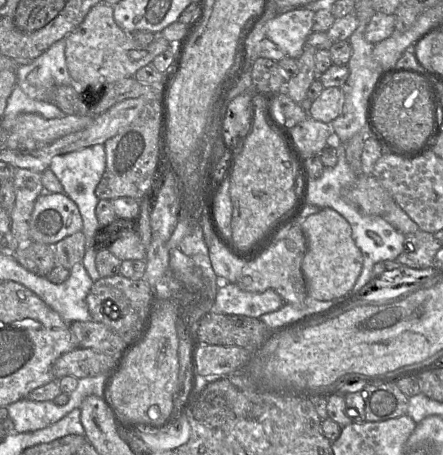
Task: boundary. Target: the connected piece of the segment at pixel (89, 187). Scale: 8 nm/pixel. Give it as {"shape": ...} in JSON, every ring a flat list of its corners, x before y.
{"shape":[[96,144,78,151,57,155,52,158,48,168,55,174,62,184,64,193,79,208,83,220,82,232,85,236,85,256,81,263,86,268,93,282,96,282,100,279,100,275,95,264,96,254,98,251,96,247,100,241,95,239,97,232,100,230,100,224,96,217,96,206,99,199,95,194,95,189,105,171,105,166,106,153,104,144]]}

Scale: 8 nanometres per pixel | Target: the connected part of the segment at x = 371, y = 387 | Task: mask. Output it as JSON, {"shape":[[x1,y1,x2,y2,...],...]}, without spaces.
{"shape":[[375,381,357,392,344,395,345,409,352,423,380,422,406,415,409,398,397,383]]}

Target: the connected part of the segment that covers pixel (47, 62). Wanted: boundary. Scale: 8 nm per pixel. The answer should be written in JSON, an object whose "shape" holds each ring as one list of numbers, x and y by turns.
{"shape":[[66,39,50,46,33,62,19,66,16,70,16,84,30,98,47,101,47,90,53,86,75,85,65,58]]}

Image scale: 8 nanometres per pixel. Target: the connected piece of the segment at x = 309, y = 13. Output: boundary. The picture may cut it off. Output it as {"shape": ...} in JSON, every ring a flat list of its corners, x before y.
{"shape":[[296,8,287,12,281,12,266,22,266,38,278,45,287,57,297,59,302,53,307,37,313,32,314,15,315,12,307,8]]}

